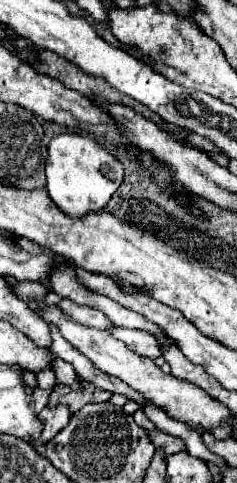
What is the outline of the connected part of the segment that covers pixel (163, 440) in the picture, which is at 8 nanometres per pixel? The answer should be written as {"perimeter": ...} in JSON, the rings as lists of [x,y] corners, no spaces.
{"perimeter":[[[149,431],[149,435],[151,435],[151,439],[153,439],[153,445],[159,447],[159,449],[163,449],[167,455],[181,453],[181,451],[187,449],[185,443],[183,443],[183,439],[173,437],[173,435],[169,435],[169,433],[163,433],[163,431]]]}

